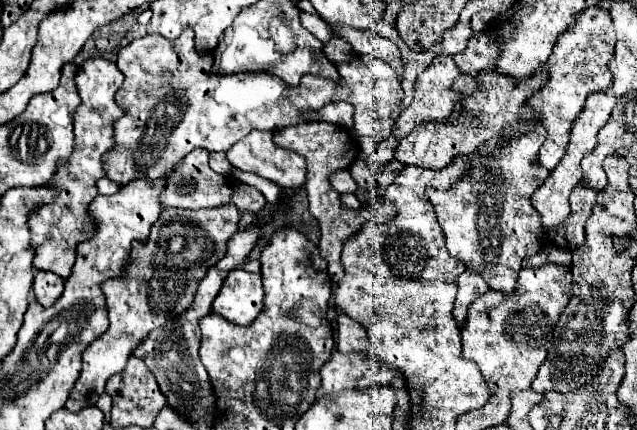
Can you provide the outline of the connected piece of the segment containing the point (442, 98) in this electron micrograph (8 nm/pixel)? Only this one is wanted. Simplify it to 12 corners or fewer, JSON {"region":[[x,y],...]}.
{"region":[[438,55],[416,79],[408,109],[378,143],[378,169],[394,159],[396,141],[418,123],[448,117],[462,99],[452,89],[460,69]]}

